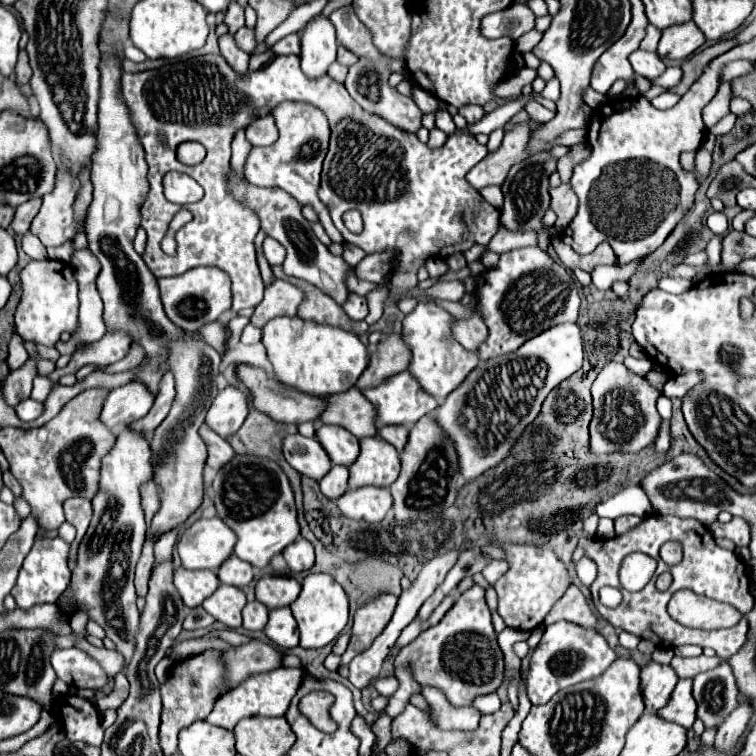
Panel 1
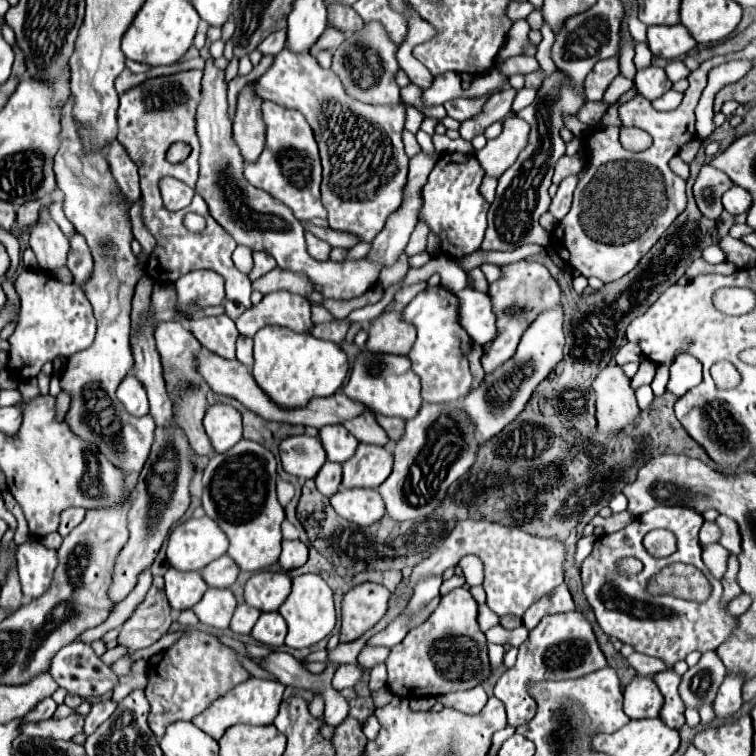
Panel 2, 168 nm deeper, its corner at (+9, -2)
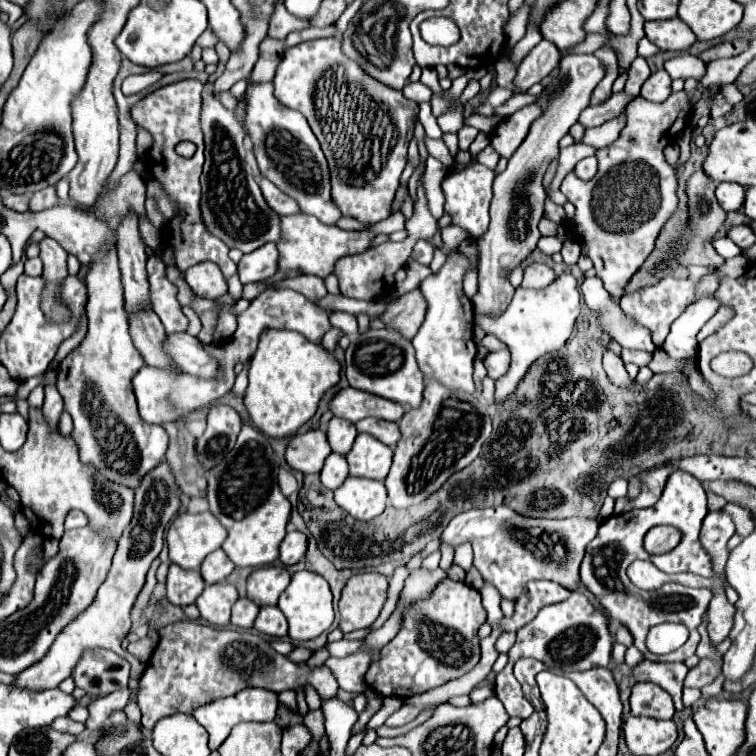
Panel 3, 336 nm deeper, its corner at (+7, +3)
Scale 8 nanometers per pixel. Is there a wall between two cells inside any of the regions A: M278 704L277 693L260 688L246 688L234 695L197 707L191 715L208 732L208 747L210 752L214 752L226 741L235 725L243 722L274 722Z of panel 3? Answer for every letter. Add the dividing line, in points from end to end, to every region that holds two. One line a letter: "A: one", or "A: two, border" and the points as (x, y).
A: one

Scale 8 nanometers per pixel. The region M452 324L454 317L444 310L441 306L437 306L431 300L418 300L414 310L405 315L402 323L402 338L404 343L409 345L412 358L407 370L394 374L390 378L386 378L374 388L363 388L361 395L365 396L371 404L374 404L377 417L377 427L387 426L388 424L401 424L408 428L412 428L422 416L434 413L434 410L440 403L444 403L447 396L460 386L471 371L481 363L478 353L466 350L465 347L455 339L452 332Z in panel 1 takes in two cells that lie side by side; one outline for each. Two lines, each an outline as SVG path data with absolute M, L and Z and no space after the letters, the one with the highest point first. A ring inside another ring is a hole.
M418 300L414 310L405 315L402 338L409 345L412 358L409 372L417 379L423 390L444 403L447 396L460 386L471 371L481 363L478 353L466 350L452 332L454 317L431 300Z
M408 369L386 378L379 386L363 388L360 391L361 395L365 396L376 408L378 413L377 427L387 426L388 424L401 424L411 429L422 416L434 413L439 405L438 400L423 390L423 387L420 386Z

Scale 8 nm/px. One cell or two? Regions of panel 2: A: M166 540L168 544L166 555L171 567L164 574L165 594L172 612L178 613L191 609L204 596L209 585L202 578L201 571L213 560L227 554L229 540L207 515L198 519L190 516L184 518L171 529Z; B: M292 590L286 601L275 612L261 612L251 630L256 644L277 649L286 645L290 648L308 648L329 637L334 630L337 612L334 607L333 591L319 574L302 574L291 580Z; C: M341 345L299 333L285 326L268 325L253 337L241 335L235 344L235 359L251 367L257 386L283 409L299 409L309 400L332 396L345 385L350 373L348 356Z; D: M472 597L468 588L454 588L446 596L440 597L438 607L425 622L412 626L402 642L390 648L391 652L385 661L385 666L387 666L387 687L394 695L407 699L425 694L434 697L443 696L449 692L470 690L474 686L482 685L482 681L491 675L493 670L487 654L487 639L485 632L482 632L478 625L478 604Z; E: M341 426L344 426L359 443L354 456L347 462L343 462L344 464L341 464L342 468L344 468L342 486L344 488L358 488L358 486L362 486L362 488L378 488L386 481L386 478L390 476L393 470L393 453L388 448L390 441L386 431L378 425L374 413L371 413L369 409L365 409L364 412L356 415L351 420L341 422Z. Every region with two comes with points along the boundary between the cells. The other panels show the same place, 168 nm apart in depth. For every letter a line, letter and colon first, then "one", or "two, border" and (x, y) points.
A: two, border (171, 567), (184, 571), (200, 571)
B: two, border (277, 610), (286, 624), (285, 644)
C: two, border (253, 337), (253, 361), (251, 367)
D: one
E: two, border (359, 443), (374, 443), (387, 447)

